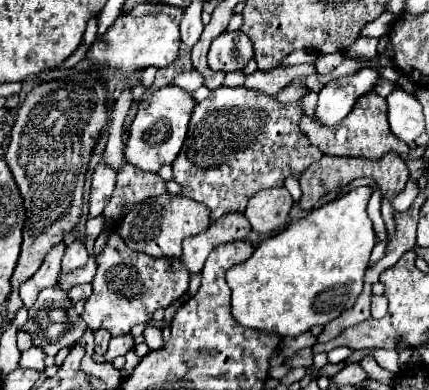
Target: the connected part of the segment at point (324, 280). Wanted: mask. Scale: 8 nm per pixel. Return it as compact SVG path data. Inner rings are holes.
M355 188L337 200L323 204L321 208L309 212L305 218L289 222L283 232L265 240L249 260L233 266L225 280L231 288L231 312L233 318L253 330L273 332L279 336L299 336L313 326L335 320L343 310L351 308L361 294L363 274L369 266L369 256L375 246L375 232L367 216L367 202L371 198L371 188Z

